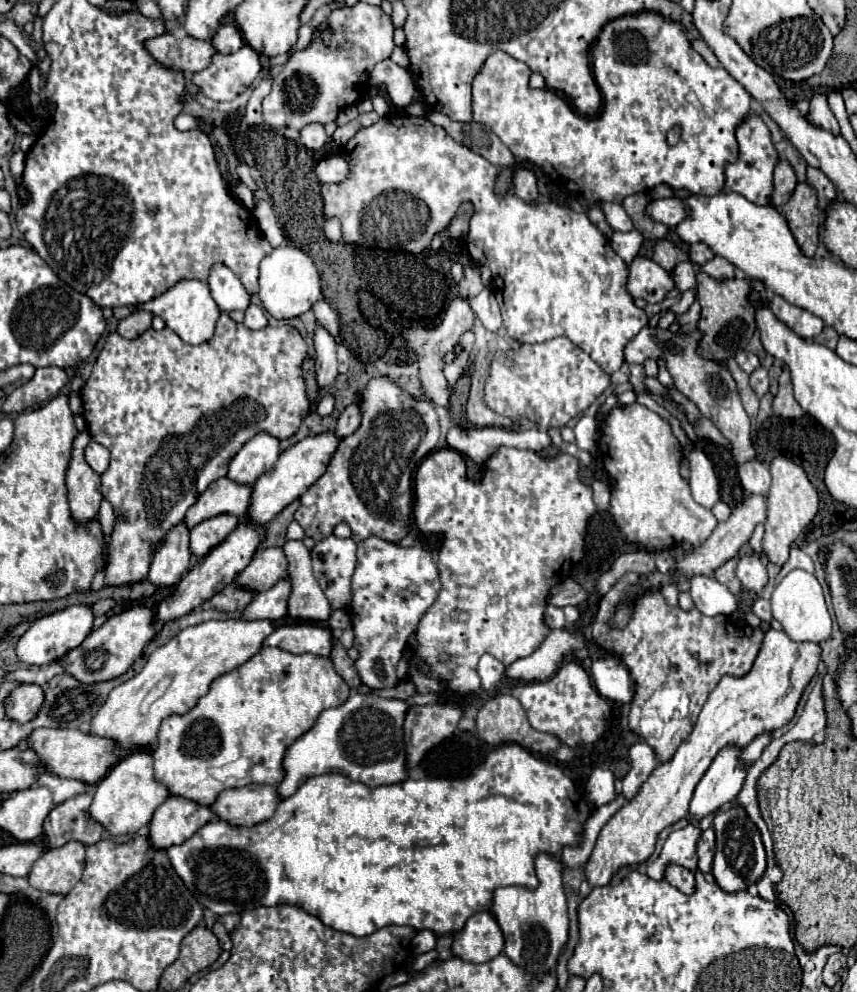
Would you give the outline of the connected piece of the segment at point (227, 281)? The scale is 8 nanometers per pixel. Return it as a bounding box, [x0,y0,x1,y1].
[207,265,251,313]

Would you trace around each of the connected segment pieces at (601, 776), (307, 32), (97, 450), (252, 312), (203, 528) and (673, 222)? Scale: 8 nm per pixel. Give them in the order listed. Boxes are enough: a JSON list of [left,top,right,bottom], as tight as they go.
[[587,769,615,807],[297,23,313,49],[85,441,109,475],[243,305,267,329],[191,515,239,557],[647,197,689,227]]

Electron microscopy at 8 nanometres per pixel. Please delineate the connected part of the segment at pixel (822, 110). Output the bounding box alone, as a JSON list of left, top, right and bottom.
[807,93,839,135]

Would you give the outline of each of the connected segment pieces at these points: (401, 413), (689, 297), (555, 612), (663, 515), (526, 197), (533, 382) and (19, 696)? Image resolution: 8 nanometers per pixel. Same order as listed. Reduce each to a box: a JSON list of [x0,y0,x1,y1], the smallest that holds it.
[[295,377,439,543],[671,289,696,315],[545,607,565,629],[599,403,717,551],[513,169,537,203],[483,337,611,429],[5,683,45,723]]

